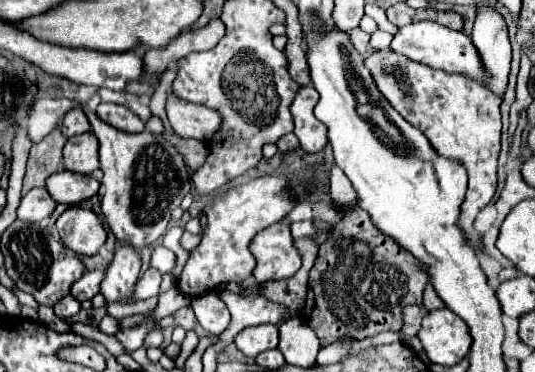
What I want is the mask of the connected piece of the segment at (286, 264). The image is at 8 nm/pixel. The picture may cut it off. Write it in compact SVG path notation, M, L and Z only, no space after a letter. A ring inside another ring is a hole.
M279 221L257 233L249 245L257 265L253 277L257 283L269 279L287 279L301 267L301 255L293 247L289 223Z

